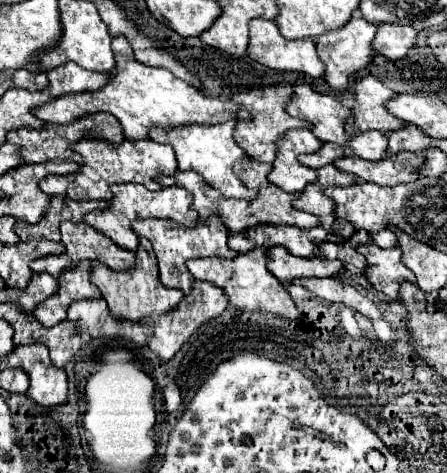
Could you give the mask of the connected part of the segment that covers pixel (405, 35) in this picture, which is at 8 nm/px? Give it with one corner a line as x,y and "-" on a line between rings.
380,25
374,49
386,59
404,59
414,47
418,31
410,25

